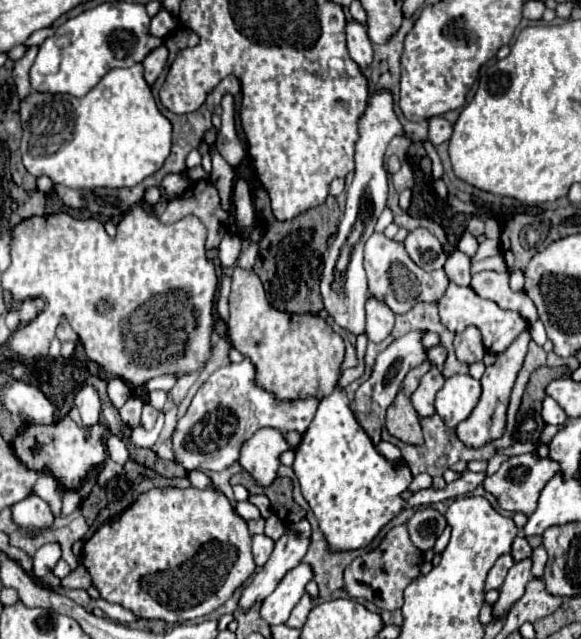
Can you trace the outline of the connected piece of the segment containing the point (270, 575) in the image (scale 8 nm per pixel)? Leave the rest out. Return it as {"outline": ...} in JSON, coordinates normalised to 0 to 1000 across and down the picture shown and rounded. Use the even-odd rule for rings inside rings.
{"outline":[[[527,811],[494,822],[491,837],[473,847],[473,859],[463,878],[418,922],[418,931],[411,937],[411,953],[418,959],[429,956],[439,944],[449,944],[456,934],[463,934],[470,922],[480,915],[480,909],[491,903],[491,897],[518,881],[522,869],[528,865],[532,847],[535,847],[535,822]]]}

